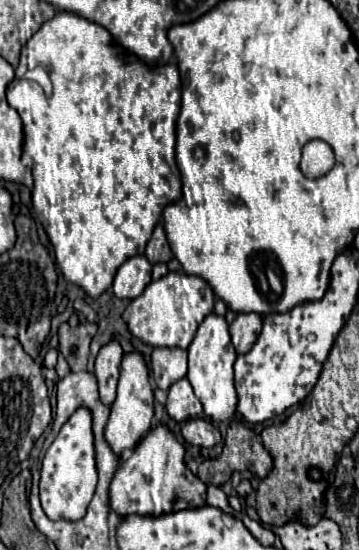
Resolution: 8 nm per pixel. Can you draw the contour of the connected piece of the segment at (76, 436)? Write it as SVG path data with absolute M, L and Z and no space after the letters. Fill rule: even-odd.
M77 409L73 417L61 427L57 439L51 443L43 457L41 467L41 505L49 519L79 521L85 517L85 509L95 493L97 473L95 473L95 451L93 451L93 431L91 413L87 409Z

